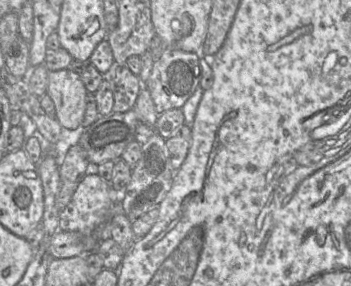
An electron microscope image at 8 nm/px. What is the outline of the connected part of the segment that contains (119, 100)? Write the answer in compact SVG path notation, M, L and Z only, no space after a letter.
M115 61L104 79L111 79L114 85L114 113L123 113L134 108L140 92L139 77L126 64Z

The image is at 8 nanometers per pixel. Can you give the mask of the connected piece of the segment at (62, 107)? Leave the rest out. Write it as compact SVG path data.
M69 68L49 71L46 94L53 100L55 117L64 129L82 126L87 90L79 74Z

